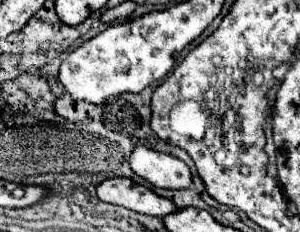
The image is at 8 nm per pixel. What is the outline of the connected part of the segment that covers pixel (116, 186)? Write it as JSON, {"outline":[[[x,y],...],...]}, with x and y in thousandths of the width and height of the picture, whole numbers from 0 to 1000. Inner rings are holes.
{"outline":[[[357,767],[323,793],[323,845],[343,871],[390,879],[430,897],[443,914],[497,922],[497,931],[550,931],[550,914],[577,914],[583,879],[557,853],[523,845],[503,810],[443,784],[437,767]]]}

